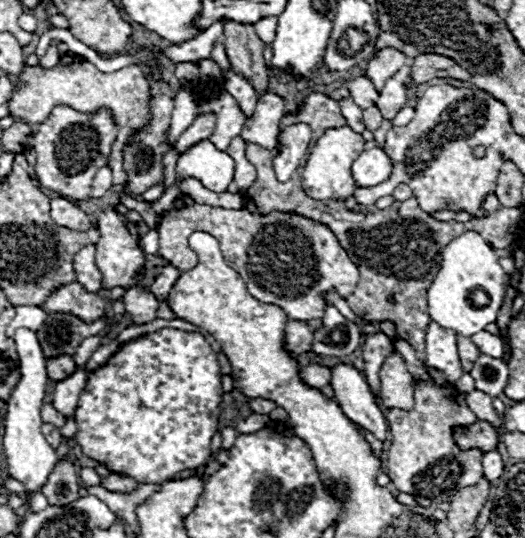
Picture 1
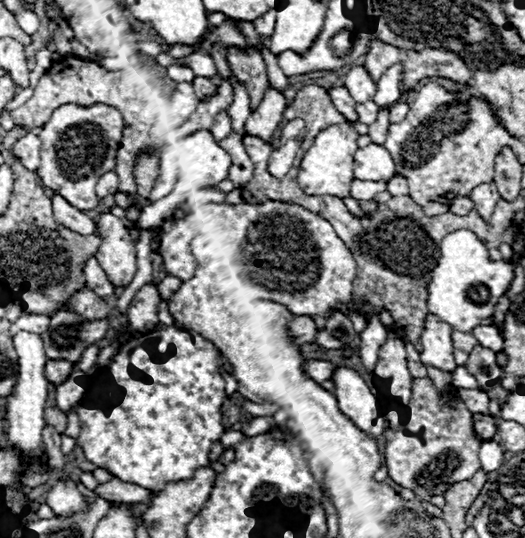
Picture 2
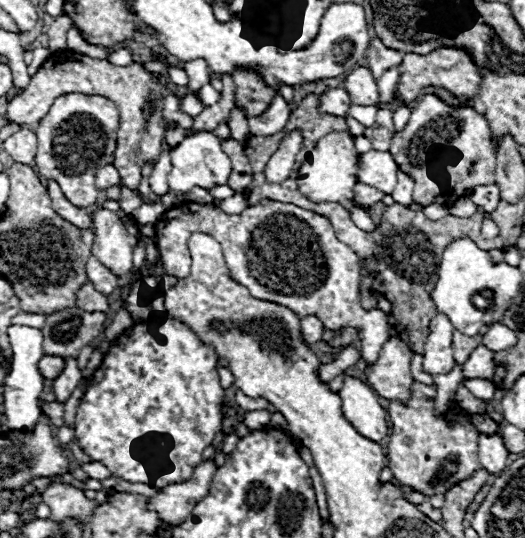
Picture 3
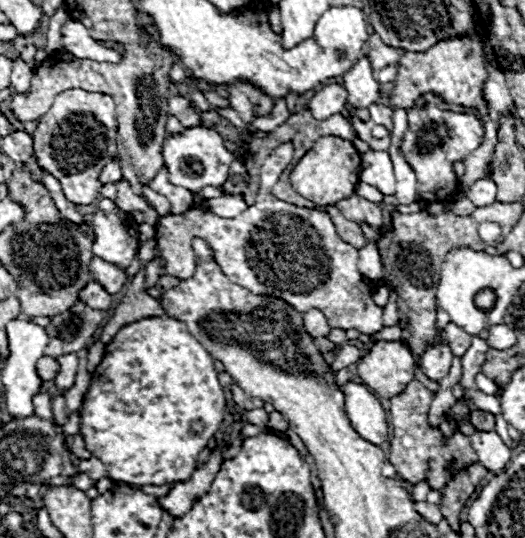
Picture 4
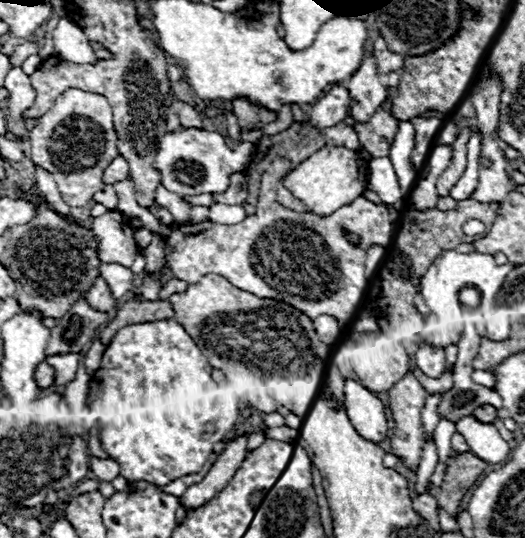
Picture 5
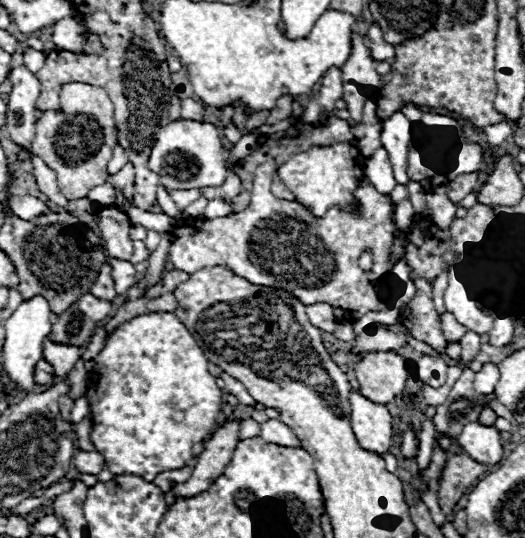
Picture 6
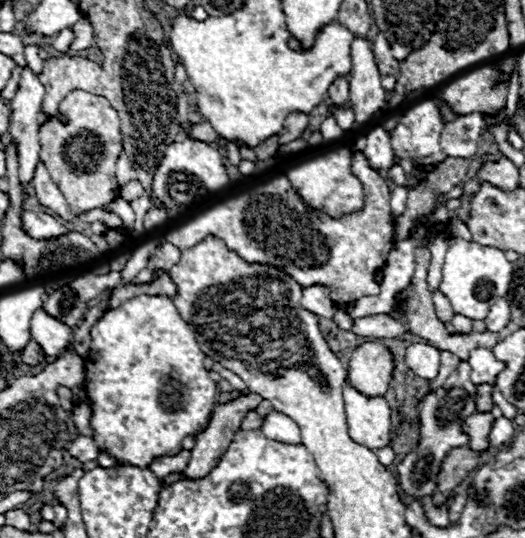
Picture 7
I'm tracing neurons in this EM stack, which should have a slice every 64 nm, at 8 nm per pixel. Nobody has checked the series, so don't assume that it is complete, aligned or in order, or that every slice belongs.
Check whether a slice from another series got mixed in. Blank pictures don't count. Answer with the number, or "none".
none

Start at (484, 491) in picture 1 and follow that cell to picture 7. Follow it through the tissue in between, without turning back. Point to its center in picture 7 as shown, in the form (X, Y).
(459, 463)

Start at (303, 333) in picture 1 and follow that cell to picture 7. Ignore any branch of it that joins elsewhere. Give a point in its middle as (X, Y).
(318, 299)

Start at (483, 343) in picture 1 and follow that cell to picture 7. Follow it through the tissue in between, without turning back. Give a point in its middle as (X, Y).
(499, 316)

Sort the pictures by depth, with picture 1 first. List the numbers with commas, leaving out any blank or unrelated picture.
1, 2, 3, 4, 5, 6, 7

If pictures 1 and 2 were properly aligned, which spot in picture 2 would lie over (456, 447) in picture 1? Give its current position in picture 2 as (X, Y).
(453, 442)

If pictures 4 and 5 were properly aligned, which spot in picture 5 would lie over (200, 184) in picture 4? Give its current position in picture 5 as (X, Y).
(203, 190)

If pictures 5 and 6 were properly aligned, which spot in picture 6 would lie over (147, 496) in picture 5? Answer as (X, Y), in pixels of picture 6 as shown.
(133, 493)

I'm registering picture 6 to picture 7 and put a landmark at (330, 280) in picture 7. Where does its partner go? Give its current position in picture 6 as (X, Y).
(336, 294)

